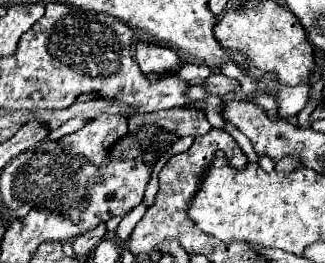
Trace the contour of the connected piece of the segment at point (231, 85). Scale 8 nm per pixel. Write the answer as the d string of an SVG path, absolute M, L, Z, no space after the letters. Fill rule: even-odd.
M213 72L211 76L207 76L203 80L203 88L209 94L221 96L221 98L227 96L227 94L231 94L231 92L235 92L235 90L239 90L239 86L241 86L241 82L237 78L227 78L227 76L219 74L219 72Z

